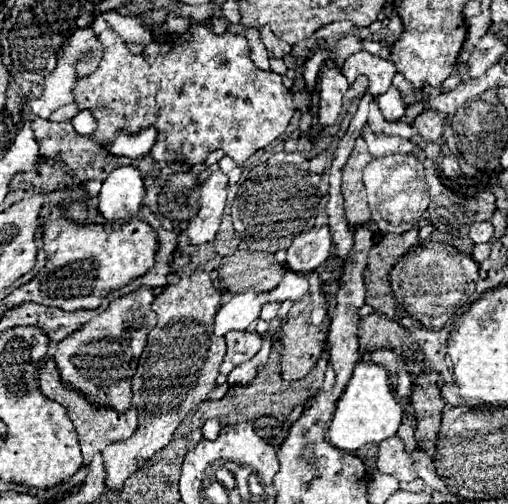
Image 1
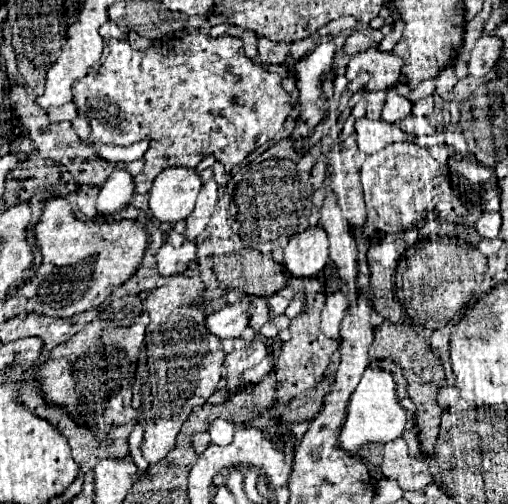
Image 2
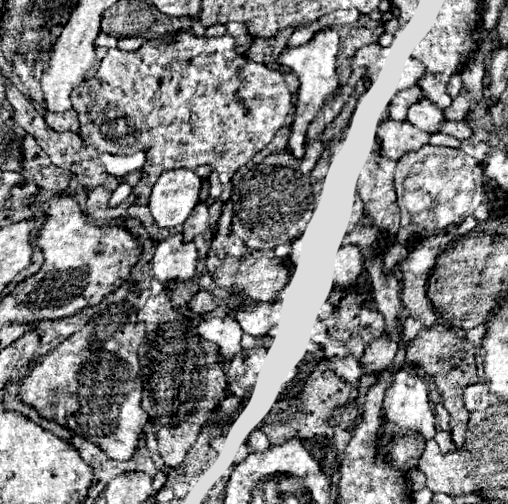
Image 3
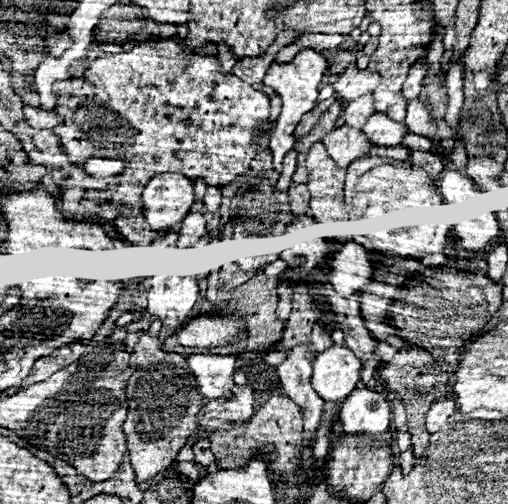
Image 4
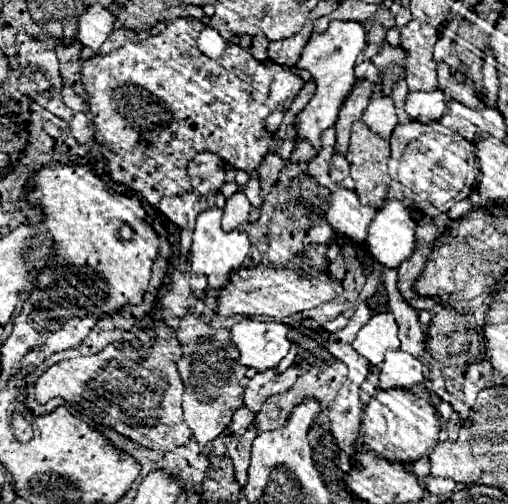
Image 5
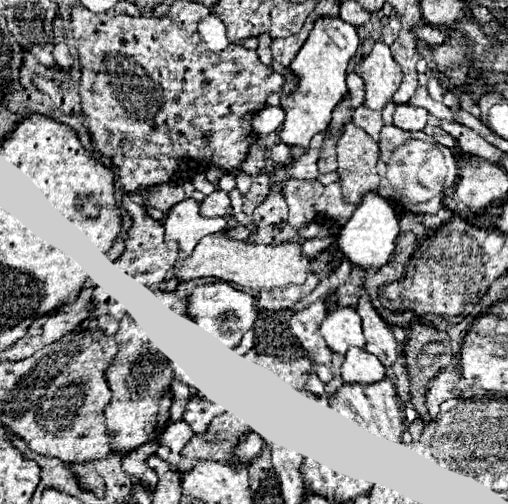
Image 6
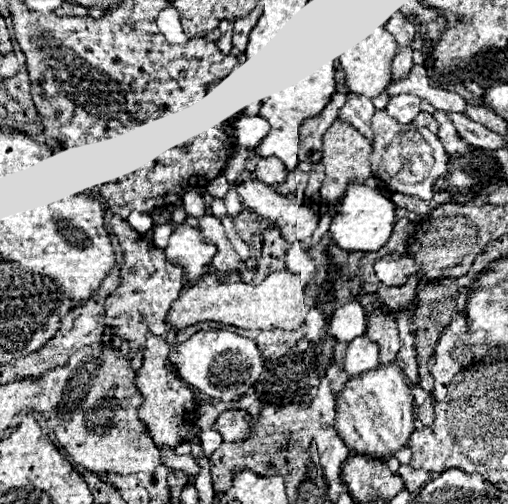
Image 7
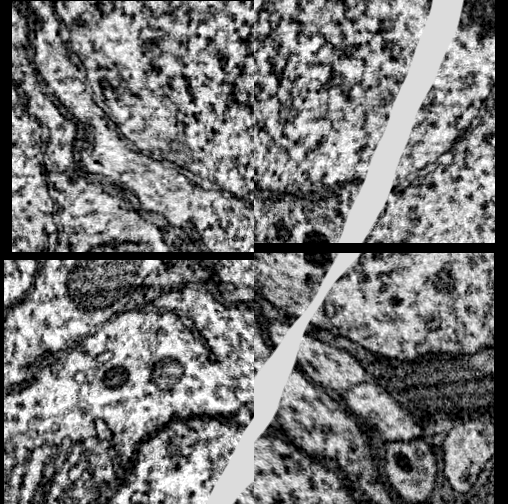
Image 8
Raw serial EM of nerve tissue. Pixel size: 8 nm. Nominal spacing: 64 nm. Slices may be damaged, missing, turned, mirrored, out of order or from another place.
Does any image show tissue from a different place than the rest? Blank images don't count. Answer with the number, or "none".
8

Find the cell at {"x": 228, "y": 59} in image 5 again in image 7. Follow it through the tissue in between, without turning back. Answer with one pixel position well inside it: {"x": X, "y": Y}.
{"x": 124, "y": 100}

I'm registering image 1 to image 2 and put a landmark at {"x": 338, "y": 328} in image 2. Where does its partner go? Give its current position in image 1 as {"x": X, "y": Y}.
{"x": 331, "y": 320}

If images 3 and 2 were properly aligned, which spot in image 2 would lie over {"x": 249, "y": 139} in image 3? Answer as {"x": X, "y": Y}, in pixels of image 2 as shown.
{"x": 251, "y": 139}

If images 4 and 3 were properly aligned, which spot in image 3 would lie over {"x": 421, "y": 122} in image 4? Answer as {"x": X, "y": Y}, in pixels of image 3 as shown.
{"x": 466, "y": 115}

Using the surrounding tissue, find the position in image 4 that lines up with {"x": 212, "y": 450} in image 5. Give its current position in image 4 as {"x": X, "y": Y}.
{"x": 154, "y": 485}

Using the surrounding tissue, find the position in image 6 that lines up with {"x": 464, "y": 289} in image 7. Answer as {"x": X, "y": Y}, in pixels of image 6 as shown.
{"x": 464, "y": 336}

